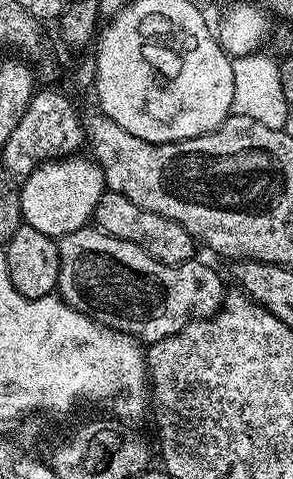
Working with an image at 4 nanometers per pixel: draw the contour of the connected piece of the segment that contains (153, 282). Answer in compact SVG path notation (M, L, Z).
M87 225L58 239L60 245L60 286L58 294L76 311L83 311L106 327L134 335L141 344L151 345L178 333L194 319L207 319L224 305L226 288L220 275L201 261L182 265L162 265L138 245L107 235L95 225Z

